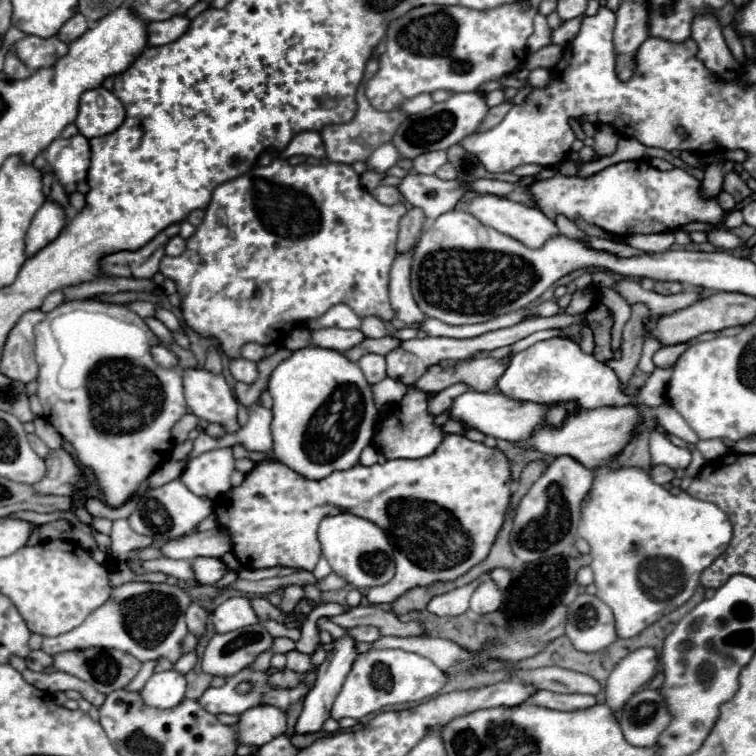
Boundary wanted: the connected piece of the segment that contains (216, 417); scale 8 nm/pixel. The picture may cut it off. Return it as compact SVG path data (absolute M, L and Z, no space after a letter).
M206 368L184 370L184 398L194 416L208 424L218 424L226 434L238 432L238 400L226 384L224 374L214 374Z

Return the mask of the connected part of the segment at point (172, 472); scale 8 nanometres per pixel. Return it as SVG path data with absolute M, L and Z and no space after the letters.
M166 462L166 464L162 464L160 468L156 468L156 470L150 474L150 478L148 478L148 488L158 488L158 486L170 482L170 480L180 478L184 466L186 466L184 462Z

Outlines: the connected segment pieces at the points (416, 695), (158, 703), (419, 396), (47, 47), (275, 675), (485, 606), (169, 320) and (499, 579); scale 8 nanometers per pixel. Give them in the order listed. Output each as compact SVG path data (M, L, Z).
M372 650L358 654L340 694L332 706L332 718L362 718L366 714L378 712L384 706L404 704L404 702L420 702L424 698L432 698L444 684L448 676L428 658L406 652L406 650Z
M176 670L154 672L140 690L142 704L158 710L168 710L184 700L186 678Z
M414 388L414 392L408 392L400 404L396 404L394 420L396 420L394 422L396 426L380 426L380 430L374 436L374 444L378 444L378 448L382 450L382 454L386 458L424 458L424 456L430 456L444 438L442 428L438 428L434 424L434 418L428 414L426 394L418 392L416 388Z
M24 36L14 44L14 48L16 58L22 60L32 70L54 66L68 52L68 44L62 42L58 36L52 38Z
M270 668L270 684L282 684L284 688L294 688L294 684L298 684L298 674L292 670L274 670Z
M484 580L470 598L470 610L480 616L498 610L500 604L502 604L502 592L494 588L492 580Z
M160 308L158 312L156 312L156 318L158 320L162 320L172 332L184 332L182 330L182 326L180 326L180 322L178 322L178 318L170 312L170 310L166 310L166 308Z
M496 568L496 570L490 572L490 578L496 582L496 586L500 590L506 590L508 584L510 584L510 580L512 580L512 574L508 570L504 570L504 568Z

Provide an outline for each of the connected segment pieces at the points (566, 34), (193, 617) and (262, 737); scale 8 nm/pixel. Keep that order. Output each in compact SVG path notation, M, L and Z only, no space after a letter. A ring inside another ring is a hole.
M580 17L563 22L552 32L553 43L560 46L567 46L576 34L578 34L582 19Z
M190 604L188 610L186 610L186 624L188 624L188 630L194 632L196 636L202 636L206 632L206 620L208 620L208 614L202 606L198 604Z
M258 706L242 712L234 726L238 744L262 746L286 732L286 714L274 706Z

